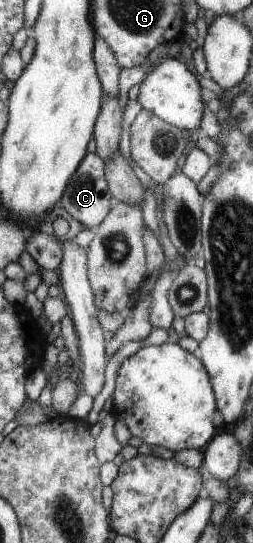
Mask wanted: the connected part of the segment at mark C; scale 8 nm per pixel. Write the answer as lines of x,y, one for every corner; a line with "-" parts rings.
89,153
84,155
75,174
68,180
68,186
65,187
64,194
61,195
57,205
65,210
67,218
76,220
85,229
93,229
107,218
112,202
112,194
108,191
104,178
104,161
97,153

